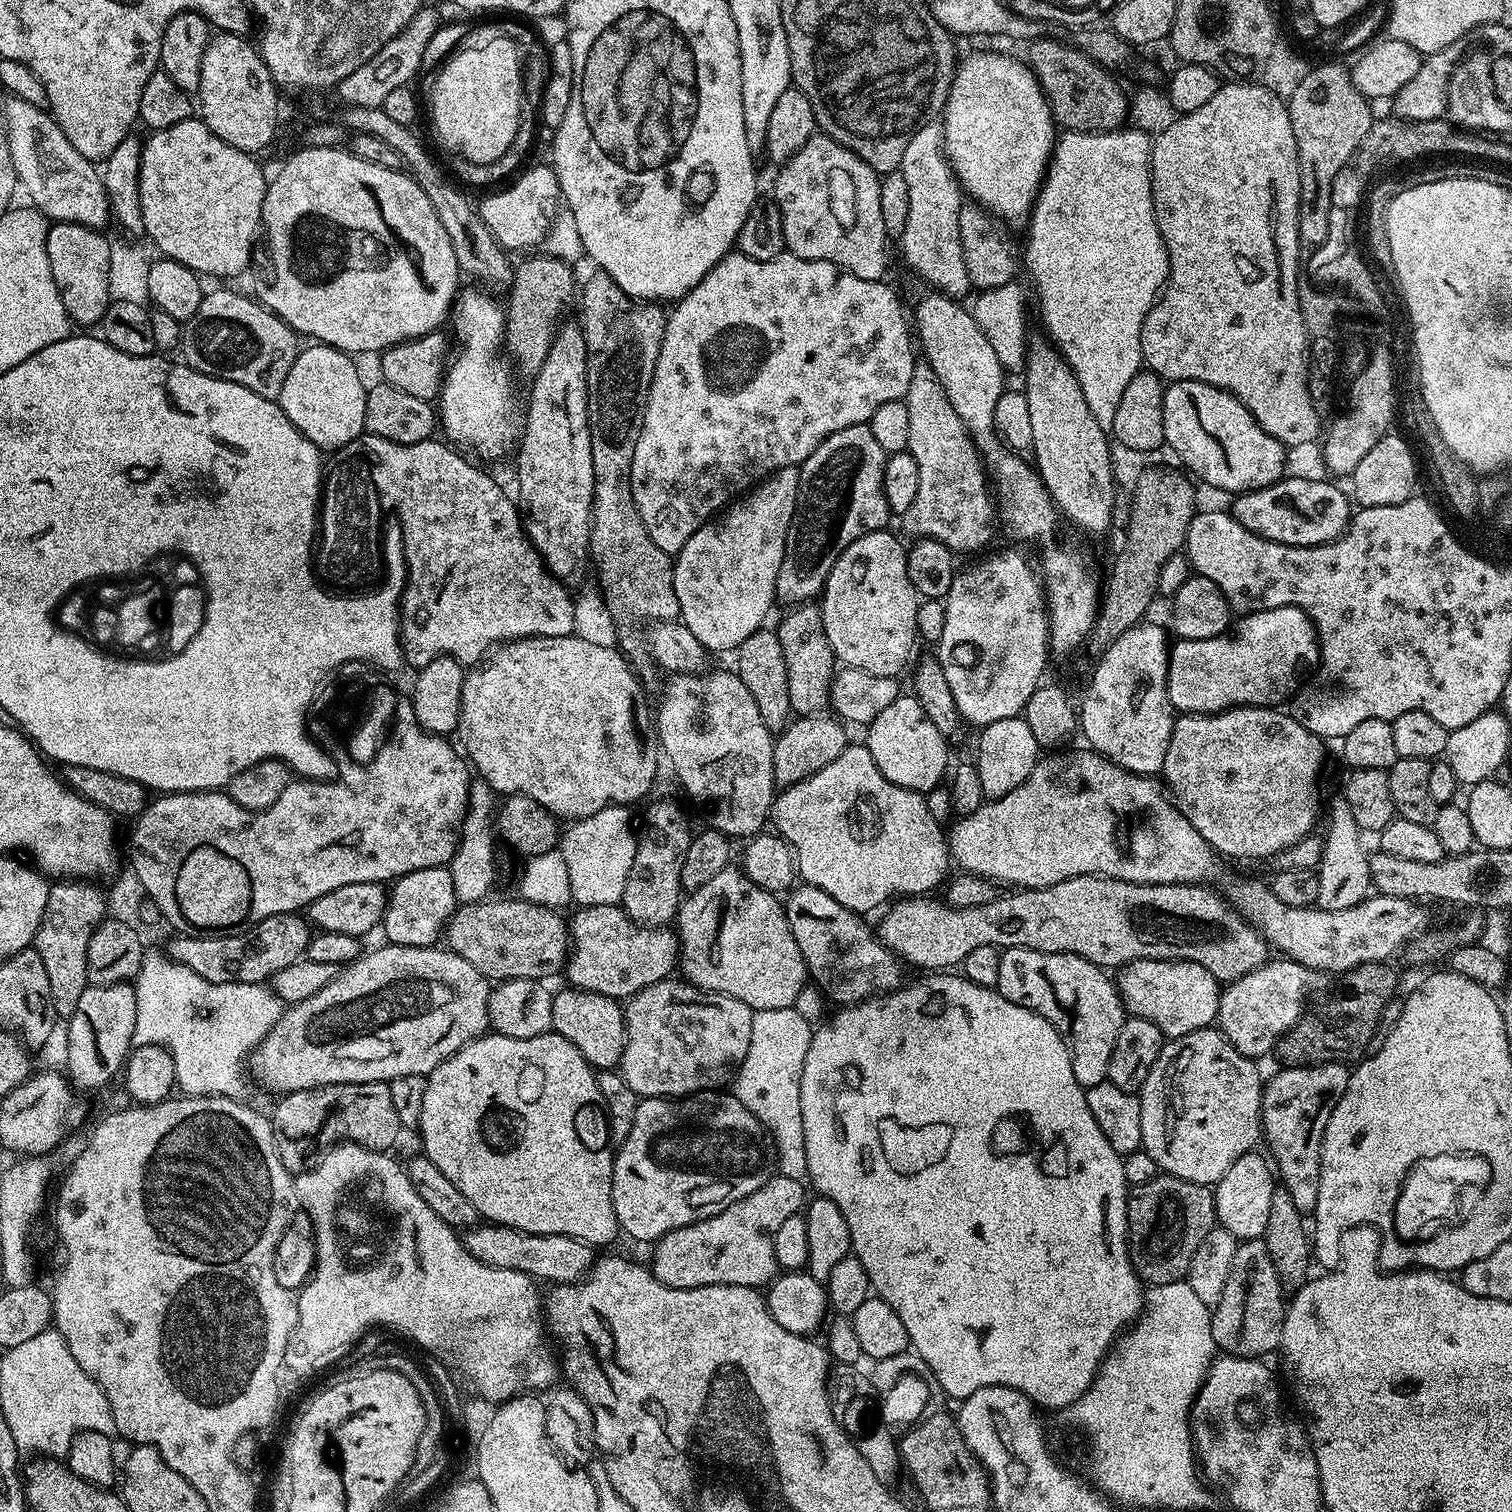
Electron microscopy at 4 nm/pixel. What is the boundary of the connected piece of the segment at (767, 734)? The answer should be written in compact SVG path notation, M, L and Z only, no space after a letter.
M710 671L671 677L672 681L665 686L660 705L656 708L656 732L660 735L660 744L673 774L680 779L689 798L704 807L709 820L707 823L729 838L759 836L765 831L764 823L769 823L774 799L774 733L762 722L754 694L746 690L746 682L742 682L735 671Z

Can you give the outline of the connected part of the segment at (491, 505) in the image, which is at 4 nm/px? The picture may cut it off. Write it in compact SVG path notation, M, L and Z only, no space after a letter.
M368 434L362 440L362 451L372 466L372 487L381 505L385 509L393 508L396 511L396 520L400 523L401 534L404 535L402 562L408 567L408 577L404 579L404 595L400 597L400 647L404 649L405 665L409 669L412 667L412 670L419 670L436 656L452 656L459 664L472 666L489 651L488 644L499 646L509 640L523 640L525 636L573 635L575 622L573 597L570 594L568 596L567 590L564 589L567 587L545 568L544 559L536 553L536 547L528 540L528 533L524 531L522 513L517 501L513 497L511 500L500 489L499 482L490 473L475 468L475 466L480 466L473 463L467 455L461 454L455 447L445 443L443 439L440 439L441 441L436 439L429 438L413 444L399 444L390 442L390 438L378 438Z

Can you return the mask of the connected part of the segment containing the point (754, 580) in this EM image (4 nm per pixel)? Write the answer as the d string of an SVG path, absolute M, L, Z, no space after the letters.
M799 467L776 469L771 476L764 477L759 484L755 485L739 502L713 515L712 519L707 520L688 539L686 546L682 546L682 550L675 553L672 573L674 574L674 594L678 594L680 607L679 619L709 653L731 653L767 621L764 619L767 618L768 611L776 600L778 566L782 566L786 538L798 502L799 481Z

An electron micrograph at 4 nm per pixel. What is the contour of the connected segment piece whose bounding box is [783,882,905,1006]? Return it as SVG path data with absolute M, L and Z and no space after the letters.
M797 883L787 893L783 905L790 930L798 942L798 950L802 950L802 958L808 964L809 977L813 981L816 979L817 986L836 1003L836 1006L858 1004L870 996L887 994L901 987L903 980L900 979L903 978L905 969L902 967L900 957L895 956L878 939L877 933L873 929L871 932L860 921L863 919L857 913L842 906L842 902L834 902L834 898L830 898L830 894L826 894L826 890L818 890L818 886L813 884Z

